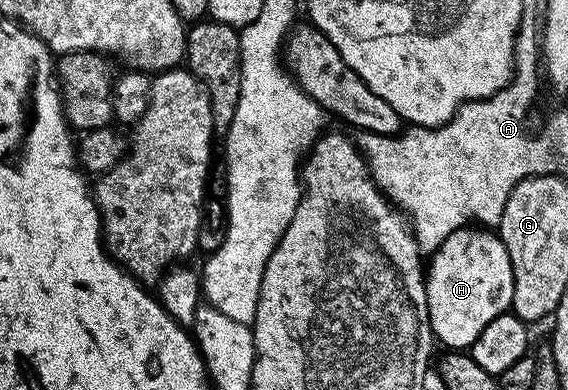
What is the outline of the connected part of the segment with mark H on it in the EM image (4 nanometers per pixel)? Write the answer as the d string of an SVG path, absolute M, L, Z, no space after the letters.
M467 226L448 234L429 257L424 277L424 316L429 331L440 334L440 338L442 334L472 334L470 343L462 342L462 350L469 349L470 344L476 342L480 330L484 330L492 318L511 311L514 302L512 264L502 239L485 227Z

